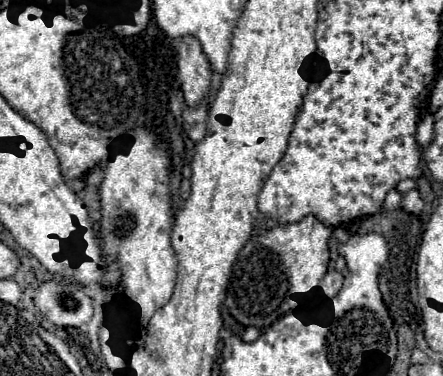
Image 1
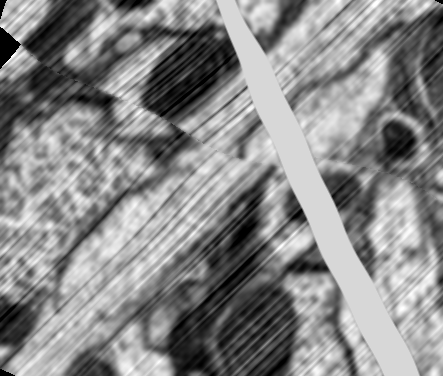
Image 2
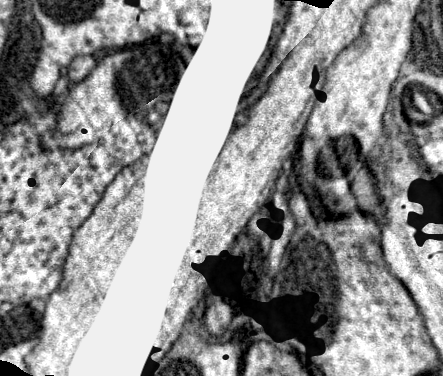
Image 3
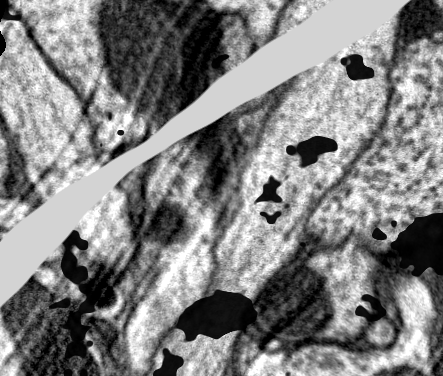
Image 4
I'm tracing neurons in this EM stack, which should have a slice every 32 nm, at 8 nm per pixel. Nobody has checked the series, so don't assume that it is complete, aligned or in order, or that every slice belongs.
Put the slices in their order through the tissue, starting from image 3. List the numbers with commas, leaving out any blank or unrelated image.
3, 2, 4, 1

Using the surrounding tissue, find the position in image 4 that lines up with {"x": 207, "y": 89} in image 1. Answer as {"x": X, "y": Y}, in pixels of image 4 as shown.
{"x": 268, "y": 101}

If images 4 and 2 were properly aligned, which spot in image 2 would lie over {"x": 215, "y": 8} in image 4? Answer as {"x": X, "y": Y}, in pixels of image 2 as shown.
{"x": 170, "y": 356}

